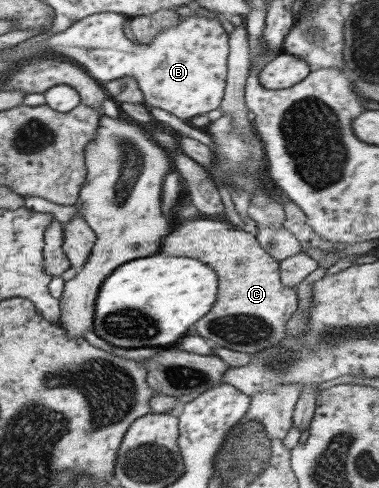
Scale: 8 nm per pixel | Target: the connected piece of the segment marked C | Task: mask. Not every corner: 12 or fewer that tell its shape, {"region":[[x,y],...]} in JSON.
{"region":[[227,221],[173,225],[159,251],[216,274],[195,331],[253,354],[297,309],[279,261]]}

